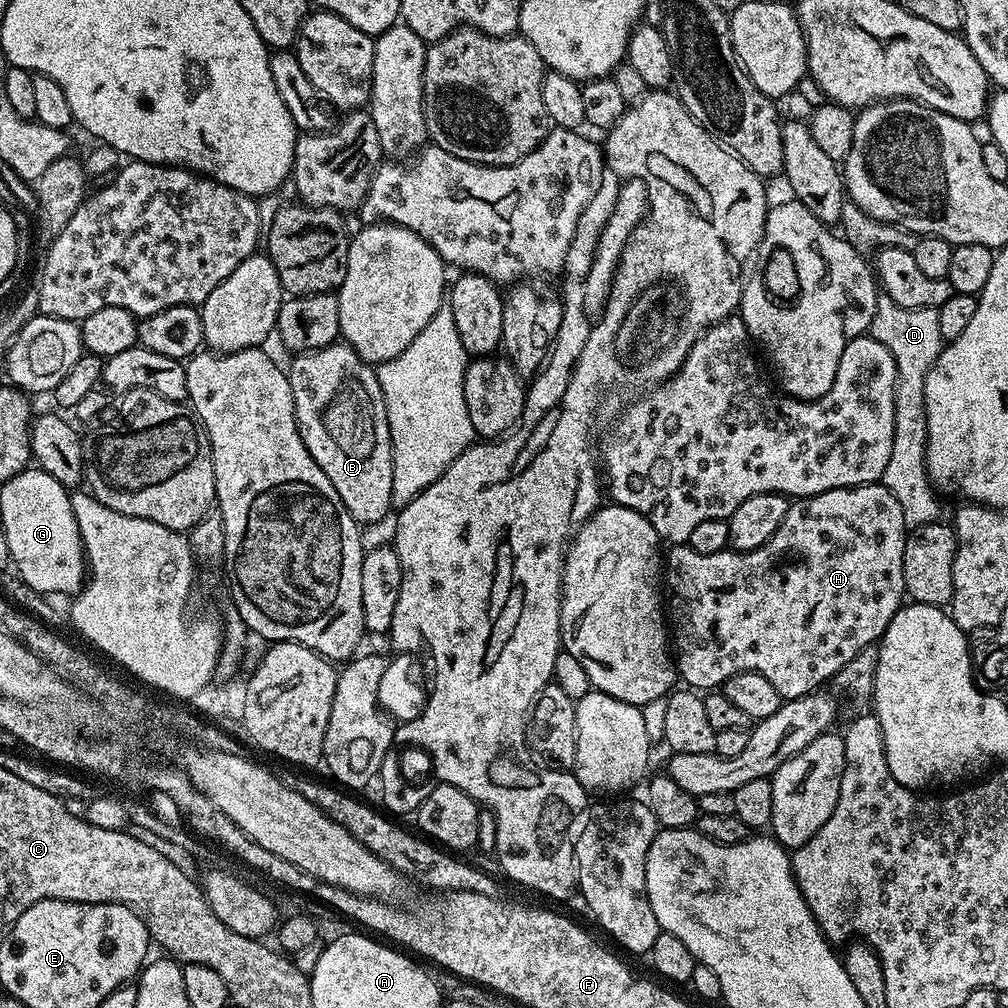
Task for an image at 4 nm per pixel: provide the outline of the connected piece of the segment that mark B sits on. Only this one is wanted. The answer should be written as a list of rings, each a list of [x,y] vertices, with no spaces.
[[[337,342],[313,352],[302,352],[293,355],[291,359],[292,365],[287,365],[286,371],[290,390],[294,394],[296,425],[302,434],[302,442],[306,442],[306,450],[310,450],[314,462],[318,462],[318,466],[322,466],[322,474],[326,474],[326,478],[330,478],[330,486],[334,486],[334,490],[338,490],[338,498],[342,498],[346,510],[354,517],[357,524],[367,526],[367,524],[378,523],[388,511],[393,511],[394,505],[392,502],[392,439],[390,438],[390,426],[386,414],[386,402],[382,394],[382,386],[376,377],[376,368],[365,362],[350,345],[343,342]]]

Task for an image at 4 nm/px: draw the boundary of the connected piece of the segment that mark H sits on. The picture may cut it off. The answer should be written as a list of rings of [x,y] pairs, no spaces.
[[[877,482],[875,484],[858,484],[854,488],[826,490],[817,496],[805,496],[797,499],[795,502],[789,503],[786,510],[786,518],[782,518],[778,530],[774,530],[774,534],[766,543],[749,552],[725,550],[723,552],[715,552],[714,554],[698,554],[692,548],[689,548],[687,543],[669,547],[666,552],[666,616],[670,621],[671,635],[674,637],[674,667],[679,679],[681,681],[685,680],[688,683],[685,685],[692,690],[716,690],[725,684],[731,676],[736,675],[737,672],[757,672],[766,678],[770,678],[770,682],[774,682],[774,686],[779,690],[781,697],[784,698],[805,696],[808,692],[817,691],[821,686],[824,686],[827,680],[829,683],[835,677],[836,672],[842,670],[842,666],[846,666],[846,662],[850,662],[850,658],[854,658],[854,654],[858,654],[858,650],[862,650],[867,644],[876,644],[880,637],[884,635],[885,630],[890,626],[890,622],[894,618],[896,611],[905,603],[906,593],[904,590],[904,579],[902,578],[902,554],[904,553],[905,535],[906,525],[904,523],[904,515],[902,514],[902,506],[898,506],[898,498],[894,498],[894,494],[890,494],[890,490],[886,490],[883,483]]]

